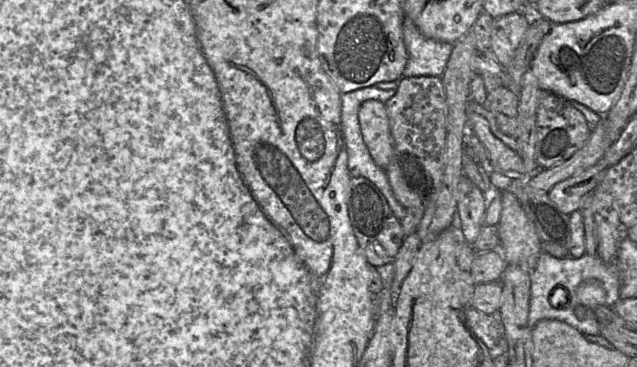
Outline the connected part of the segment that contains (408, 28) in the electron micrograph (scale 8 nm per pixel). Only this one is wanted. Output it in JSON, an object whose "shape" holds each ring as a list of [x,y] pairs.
{"shape":[[[407,16],[403,20],[403,39],[408,60],[402,77],[442,76],[453,44],[426,37]]]}

